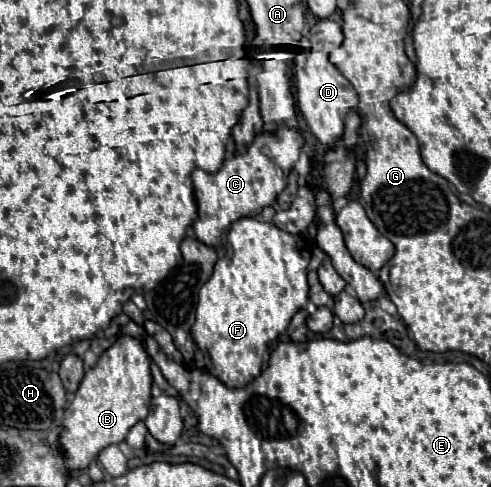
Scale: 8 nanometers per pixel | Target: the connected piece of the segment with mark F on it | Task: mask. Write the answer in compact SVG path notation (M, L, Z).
M251 216L233 222L227 238L227 256L217 260L211 278L201 286L197 320L191 326L197 346L211 358L213 370L209 372L225 382L225 386L237 388L251 382L261 372L269 346L287 330L293 314L307 306L307 267L310 258L311 251L302 235L283 232L275 224L259 222Z

